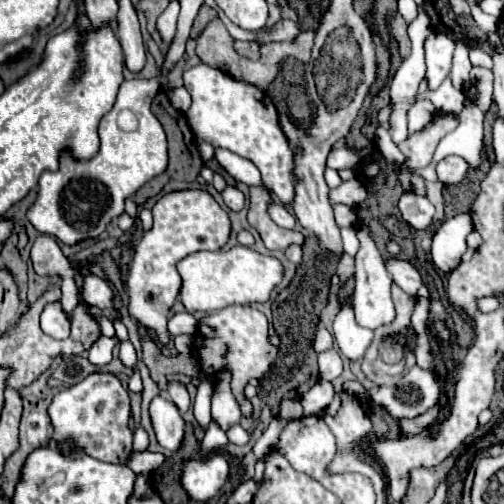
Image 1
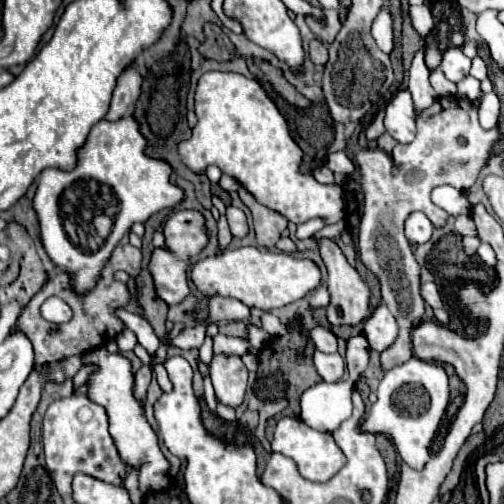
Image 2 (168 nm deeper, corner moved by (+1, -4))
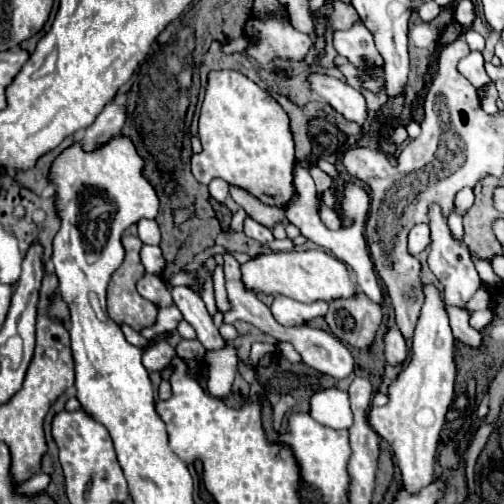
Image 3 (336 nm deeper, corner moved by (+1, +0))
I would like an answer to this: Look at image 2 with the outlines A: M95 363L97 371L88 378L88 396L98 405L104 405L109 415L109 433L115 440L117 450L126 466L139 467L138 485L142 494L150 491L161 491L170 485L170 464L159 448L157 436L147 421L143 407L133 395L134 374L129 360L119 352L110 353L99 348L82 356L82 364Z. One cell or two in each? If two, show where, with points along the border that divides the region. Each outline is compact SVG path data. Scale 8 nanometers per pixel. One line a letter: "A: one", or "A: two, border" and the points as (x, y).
A: one

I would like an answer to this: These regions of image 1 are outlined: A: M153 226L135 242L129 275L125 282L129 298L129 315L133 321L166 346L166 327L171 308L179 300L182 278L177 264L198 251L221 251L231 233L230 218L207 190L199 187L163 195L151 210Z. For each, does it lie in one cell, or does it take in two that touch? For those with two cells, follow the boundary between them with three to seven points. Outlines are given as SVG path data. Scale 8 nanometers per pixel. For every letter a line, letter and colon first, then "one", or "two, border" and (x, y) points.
A: one

